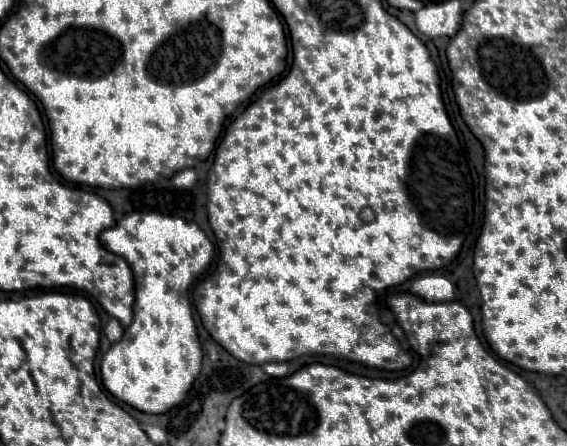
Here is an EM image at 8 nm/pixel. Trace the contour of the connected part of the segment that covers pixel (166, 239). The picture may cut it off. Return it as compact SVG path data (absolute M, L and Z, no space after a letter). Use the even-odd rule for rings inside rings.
M158 212L126 214L116 226L100 234L100 242L106 250L126 258L126 262L134 272L134 282L136 282L134 320L124 330L122 340L112 344L112 348L104 354L100 362L102 384L112 396L142 412L164 414L172 410L174 404L180 404L184 400L184 396L192 388L192 382L196 380L202 368L202 348L192 318L188 290L192 282L210 266L214 256L214 246L194 222L186 222L176 216L164 216Z

